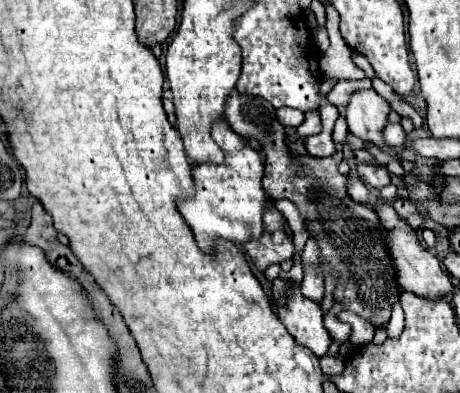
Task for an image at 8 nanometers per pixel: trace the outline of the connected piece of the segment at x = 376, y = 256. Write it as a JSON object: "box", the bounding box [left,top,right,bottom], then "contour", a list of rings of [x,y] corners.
{"box":[224,90,402,328],"contour":[[[236,90],[228,98],[224,116],[236,134],[246,140],[254,138],[262,142],[262,152],[266,156],[262,178],[264,190],[270,200],[290,200],[302,214],[304,228],[320,248],[320,268],[336,282],[332,292],[334,300],[344,310],[362,316],[374,328],[384,328],[390,320],[392,306],[402,294],[396,282],[398,276],[394,276],[394,260],[388,250],[388,230],[370,206],[350,198],[346,188],[348,176],[338,172],[342,152],[328,158],[292,154],[286,144],[286,128],[276,118],[276,108],[262,98],[240,94]]]}

